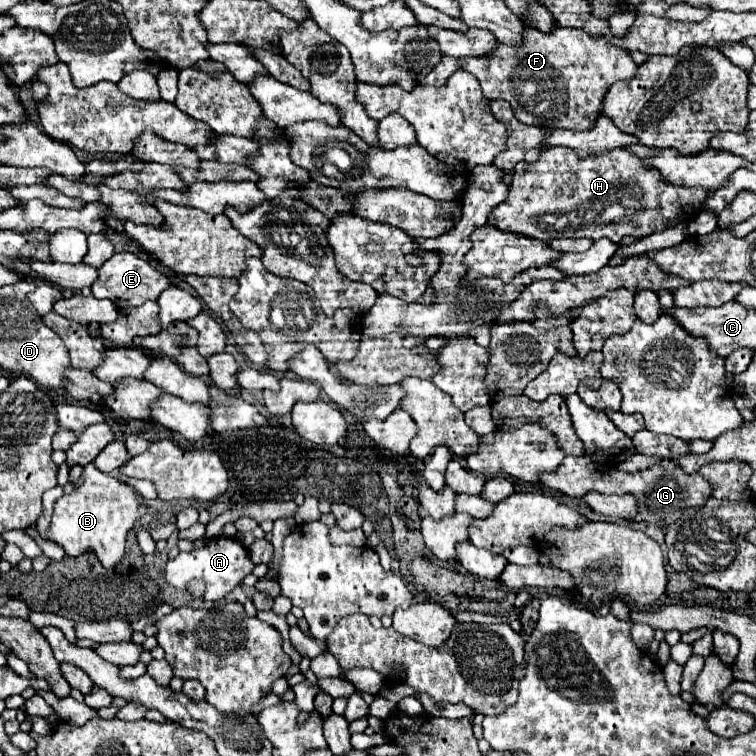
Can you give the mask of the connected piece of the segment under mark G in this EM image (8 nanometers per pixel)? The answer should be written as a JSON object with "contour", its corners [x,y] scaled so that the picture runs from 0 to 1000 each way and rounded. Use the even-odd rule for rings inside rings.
{"contour":[[[749,603],[741,619],[730,627],[714,627],[714,635],[720,643],[738,648],[757,659],[770,659],[772,653],[788,648],[794,653],[839,653],[841,669],[844,669],[844,688],[854,693],[865,693],[873,698],[886,696],[899,685],[902,675],[931,669],[931,664],[942,656],[942,643],[934,632],[929,632],[923,624],[907,627],[889,606],[878,606],[870,614],[849,622],[849,624],[823,624],[810,616],[794,616],[778,603]]]}

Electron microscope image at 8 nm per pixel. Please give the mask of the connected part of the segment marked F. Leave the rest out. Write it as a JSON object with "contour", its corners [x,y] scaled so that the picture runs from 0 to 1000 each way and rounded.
{"contour":[[[696,37],[693,58],[659,58],[646,77],[585,74],[582,85],[574,87],[566,101],[556,103],[556,108],[587,114],[608,90],[632,103],[646,132],[675,135],[683,146],[683,156],[693,164],[778,172],[788,164],[807,114],[817,106],[839,103],[844,87],[828,66],[799,56],[799,50],[783,50],[765,37],[735,37],[730,45],[714,45],[706,37]]]}

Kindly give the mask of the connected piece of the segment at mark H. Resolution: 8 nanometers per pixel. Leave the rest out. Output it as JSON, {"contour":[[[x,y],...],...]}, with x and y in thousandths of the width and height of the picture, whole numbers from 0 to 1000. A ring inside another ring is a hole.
{"contour":[[[746,193],[725,196],[717,201],[714,212],[706,217],[688,214],[680,222],[680,235],[675,243],[672,262],[659,270],[646,283],[646,296],[659,304],[712,315],[712,317],[733,317],[733,315],[807,315],[810,320],[820,320],[820,315],[836,310],[836,315],[854,315],[865,307],[876,307],[899,294],[910,294],[926,278],[926,262],[931,262],[931,249],[905,249],[889,246],[868,230],[868,225],[857,225],[841,204],[831,198],[810,198],[804,204],[780,204],[767,209],[759,198]]]}

